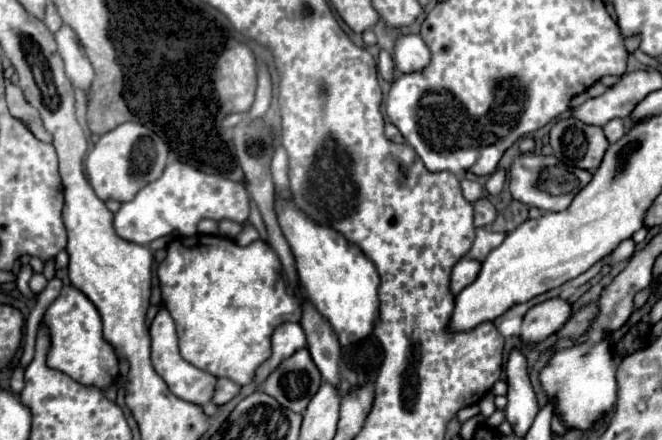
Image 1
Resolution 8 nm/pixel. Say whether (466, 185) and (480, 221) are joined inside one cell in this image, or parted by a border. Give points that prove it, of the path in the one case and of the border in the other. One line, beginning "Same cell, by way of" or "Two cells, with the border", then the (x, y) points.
Two cells, with the border (473, 204), (475, 201), (478, 201), (480, 198), (483, 198), (486, 194)

